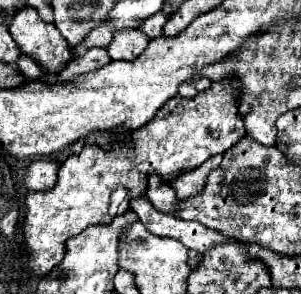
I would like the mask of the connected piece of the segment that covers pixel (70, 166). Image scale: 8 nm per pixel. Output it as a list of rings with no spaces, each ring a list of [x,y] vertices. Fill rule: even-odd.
[[[222,81],[212,83],[210,89],[198,93],[192,99],[180,95],[172,97],[156,117],[134,131],[134,141],[122,143],[114,141],[110,151],[100,149],[98,145],[84,145],[82,153],[70,155],[58,169],[58,179],[52,189],[46,191],[28,191],[26,193],[26,217],[22,235],[28,249],[28,267],[34,277],[44,277],[62,261],[64,243],[70,237],[76,237],[90,225],[106,225],[114,217],[110,215],[110,195],[120,187],[126,189],[126,199],[120,203],[118,215],[128,211],[128,201],[146,193],[148,175],[156,173],[164,181],[172,181],[180,173],[186,173],[202,165],[208,157],[224,153],[236,145],[244,135],[244,121],[238,113],[240,101],[240,83]],[[220,131],[218,139],[212,139],[210,133]]]

